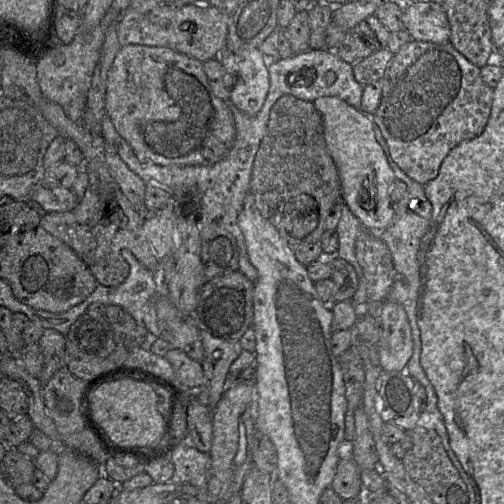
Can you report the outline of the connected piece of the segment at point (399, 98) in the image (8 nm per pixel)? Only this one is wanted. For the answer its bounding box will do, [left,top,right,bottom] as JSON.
[371,39,494,185]

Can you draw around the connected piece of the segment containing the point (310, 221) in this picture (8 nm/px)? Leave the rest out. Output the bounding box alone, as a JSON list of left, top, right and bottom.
[250,95,342,248]

